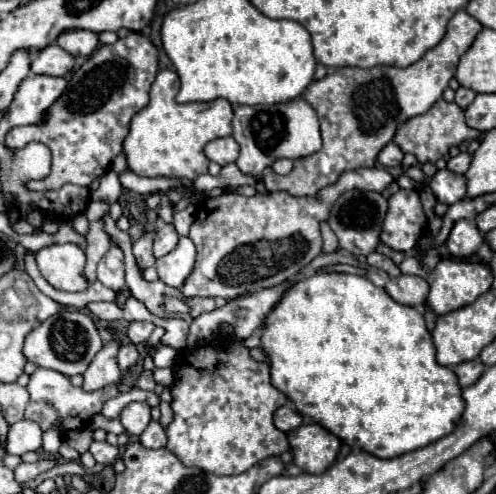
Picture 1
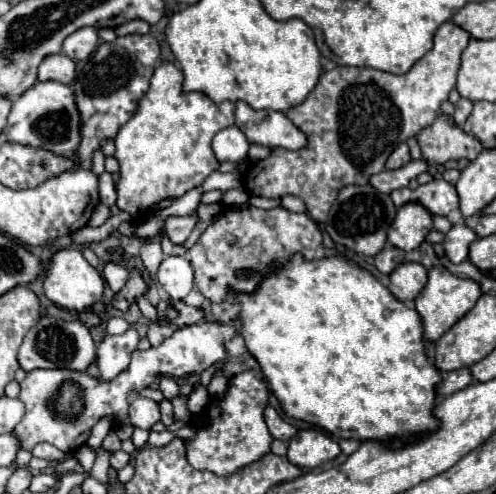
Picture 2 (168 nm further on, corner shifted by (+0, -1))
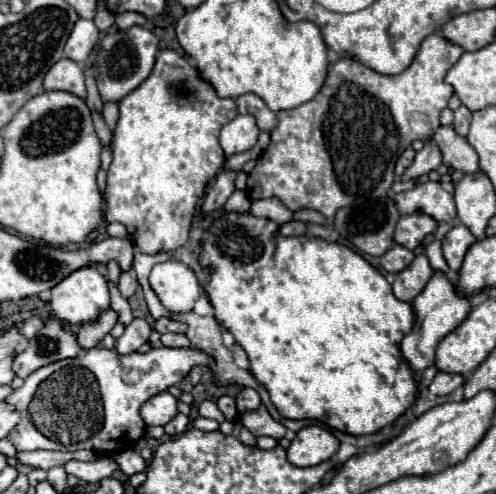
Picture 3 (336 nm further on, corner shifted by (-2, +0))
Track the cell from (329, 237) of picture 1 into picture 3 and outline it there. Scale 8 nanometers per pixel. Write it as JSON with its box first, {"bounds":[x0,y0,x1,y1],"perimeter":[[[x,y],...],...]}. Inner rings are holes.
{"bounds":[247,34,463,218],"perimeter":[[[431,34],[423,40],[415,60],[397,76],[379,74],[351,58],[341,58],[329,66],[327,80],[319,94],[293,110],[277,112],[279,124],[271,132],[271,142],[259,156],[247,178],[247,194],[251,200],[279,198],[289,210],[313,208],[325,218],[333,218],[337,208],[349,206],[355,198],[383,198],[391,188],[397,156],[411,146],[413,140],[427,142],[439,128],[441,110],[453,96],[453,86],[445,82],[447,72],[461,58],[463,48],[443,34]]]}

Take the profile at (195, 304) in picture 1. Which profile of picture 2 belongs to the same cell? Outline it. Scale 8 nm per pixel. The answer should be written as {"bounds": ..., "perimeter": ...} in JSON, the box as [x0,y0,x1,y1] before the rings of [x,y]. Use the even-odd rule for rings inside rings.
{"bounds":[172,301,203,328],"perimeter":[[[183,301],[174,303],[174,307],[178,310],[178,316],[172,321],[179,328],[193,325],[199,319],[203,319],[203,311],[199,311],[197,307],[186,305]]]}

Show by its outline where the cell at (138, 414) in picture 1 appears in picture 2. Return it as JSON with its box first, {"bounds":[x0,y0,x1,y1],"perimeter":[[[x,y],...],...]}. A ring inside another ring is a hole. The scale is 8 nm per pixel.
{"bounds":[129,397,161,429],"perimeter":[[[135,397],[129,405],[129,423],[139,429],[151,429],[161,419],[159,403],[147,397]]]}

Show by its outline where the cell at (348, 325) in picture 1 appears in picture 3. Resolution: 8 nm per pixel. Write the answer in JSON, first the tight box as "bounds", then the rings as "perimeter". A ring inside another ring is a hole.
{"bounds":[199,212,417,436],"perimeter":[[[247,212],[245,214],[221,214],[221,218],[217,218],[207,232],[199,262],[211,270],[207,294],[209,294],[209,302],[215,308],[215,318],[225,324],[225,328],[235,336],[235,342],[247,352],[249,362],[251,362],[249,370],[269,390],[271,402],[277,406],[277,410],[283,418],[319,420],[325,426],[335,428],[339,432],[349,432],[353,436],[361,436],[361,434],[375,434],[381,428],[395,424],[395,420],[415,404],[417,378],[399,348],[403,336],[413,330],[413,324],[415,324],[413,306],[397,300],[391,292],[391,284],[381,276],[381,272],[377,268],[373,268],[363,256],[353,252],[351,248],[339,246],[339,244],[329,244],[325,240],[309,238],[309,236],[281,236],[281,234],[277,234],[277,224],[273,224],[271,220],[265,220],[265,218],[255,218],[253,214],[247,214]]]}

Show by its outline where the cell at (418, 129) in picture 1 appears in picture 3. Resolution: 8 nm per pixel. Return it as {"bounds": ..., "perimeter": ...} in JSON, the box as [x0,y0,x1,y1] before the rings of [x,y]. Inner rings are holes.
{"bounds":[433,126,479,174],"perimeter":[[[439,126],[437,132],[433,134],[433,140],[443,154],[445,166],[463,170],[465,174],[477,172],[479,158],[475,148],[463,136],[459,136],[451,126]]]}

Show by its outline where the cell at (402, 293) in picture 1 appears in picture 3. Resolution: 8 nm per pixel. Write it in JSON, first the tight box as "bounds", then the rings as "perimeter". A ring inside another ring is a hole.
{"bounds":[393,254,433,302],"perimeter":[[[419,254],[405,270],[395,274],[393,294],[403,302],[411,302],[425,288],[425,284],[429,282],[431,276],[433,276],[433,268],[431,268],[427,256]]]}

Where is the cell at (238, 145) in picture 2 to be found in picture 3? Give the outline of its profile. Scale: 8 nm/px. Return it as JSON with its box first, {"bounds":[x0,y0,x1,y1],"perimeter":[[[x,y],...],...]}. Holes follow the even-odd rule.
{"bounds":[219,114,259,156],"perimeter":[[[239,114],[237,118],[233,118],[229,124],[221,128],[219,144],[225,156],[241,154],[257,144],[257,136],[259,136],[259,128],[255,124],[255,118],[251,118],[249,114],[245,116]]]}

